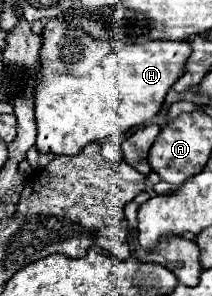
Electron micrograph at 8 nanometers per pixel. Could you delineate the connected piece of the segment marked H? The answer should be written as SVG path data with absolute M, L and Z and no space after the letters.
M62 18L48 20L42 32L40 46L40 78L36 82L36 148L52 154L78 154L86 144L98 142L110 134L124 134L128 128L142 126L154 118L164 102L166 92L182 76L184 62L192 52L188 40L148 40L148 42L118 42L94 40L80 28L72 28Z

